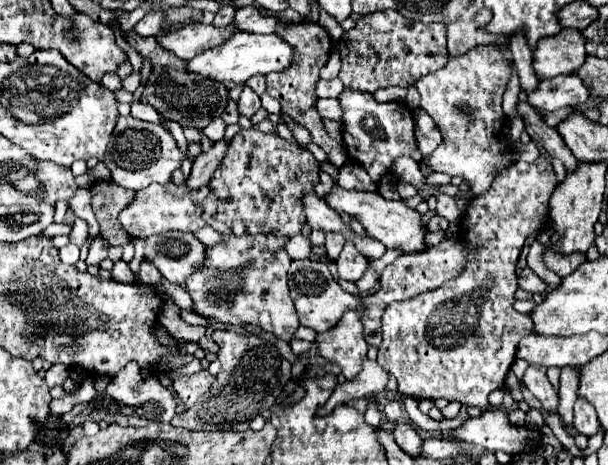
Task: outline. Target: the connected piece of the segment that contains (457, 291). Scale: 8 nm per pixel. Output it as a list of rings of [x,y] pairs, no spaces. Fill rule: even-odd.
[[[540,157],[538,163],[514,163],[502,171],[494,185],[468,201],[466,213],[460,217],[460,237],[466,237],[466,245],[478,245],[470,257],[466,257],[466,269],[456,279],[446,281],[440,289],[422,293],[408,301],[390,303],[382,317],[382,345],[378,347],[378,363],[396,377],[400,393],[414,399],[448,399],[462,405],[474,405],[482,411],[490,407],[488,395],[504,387],[510,365],[516,357],[516,347],[522,337],[532,335],[530,317],[514,311],[516,263],[524,247],[526,237],[548,225],[550,193],[556,189],[558,179],[548,159]]]

